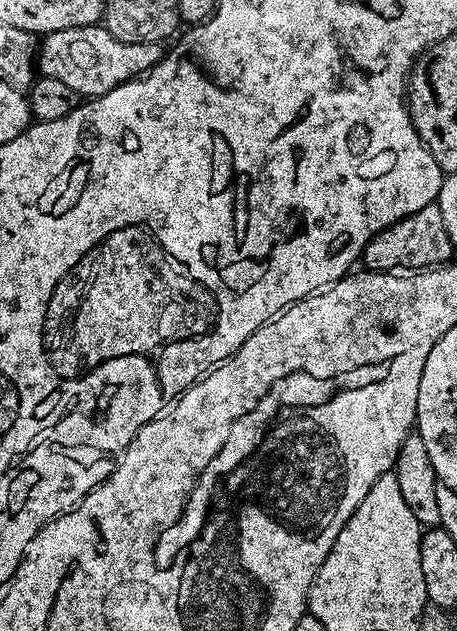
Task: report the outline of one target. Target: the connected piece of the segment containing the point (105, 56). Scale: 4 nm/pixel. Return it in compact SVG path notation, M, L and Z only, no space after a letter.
M101 23L45 33L41 41L36 68L43 76L60 78L82 98L93 98L116 90L129 80L137 80L158 65L160 50L157 43L140 44L116 38Z

